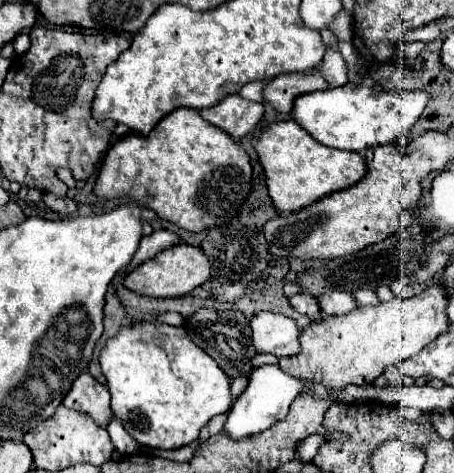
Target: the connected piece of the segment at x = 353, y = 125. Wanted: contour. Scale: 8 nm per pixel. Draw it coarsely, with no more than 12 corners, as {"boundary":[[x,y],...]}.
{"boundary":[[352,41],[342,87],[294,101],[294,121],[334,149],[410,135],[426,91],[384,91]]}

